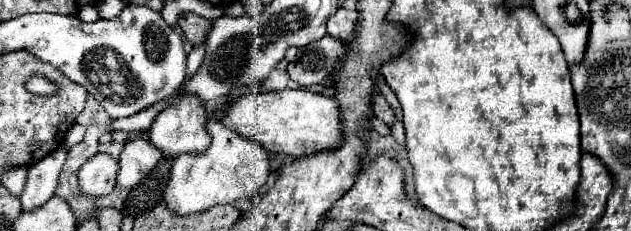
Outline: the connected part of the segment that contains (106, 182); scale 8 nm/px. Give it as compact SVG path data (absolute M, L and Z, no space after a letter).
M95 154L79 170L79 184L87 196L105 196L115 188L119 164L111 154Z

